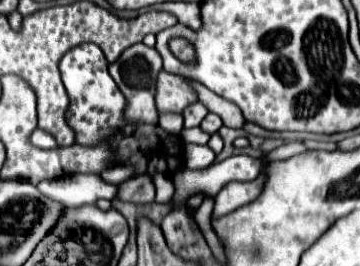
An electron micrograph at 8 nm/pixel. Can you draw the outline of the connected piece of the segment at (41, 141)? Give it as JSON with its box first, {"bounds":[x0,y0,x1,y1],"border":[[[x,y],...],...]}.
{"bounds":[30,129,58,149],"border":[[[36,129],[36,131],[32,133],[30,141],[32,141],[36,147],[40,147],[40,149],[54,149],[54,147],[58,147],[58,145],[56,145],[56,139],[54,139],[48,131],[42,131],[42,129]]]}

